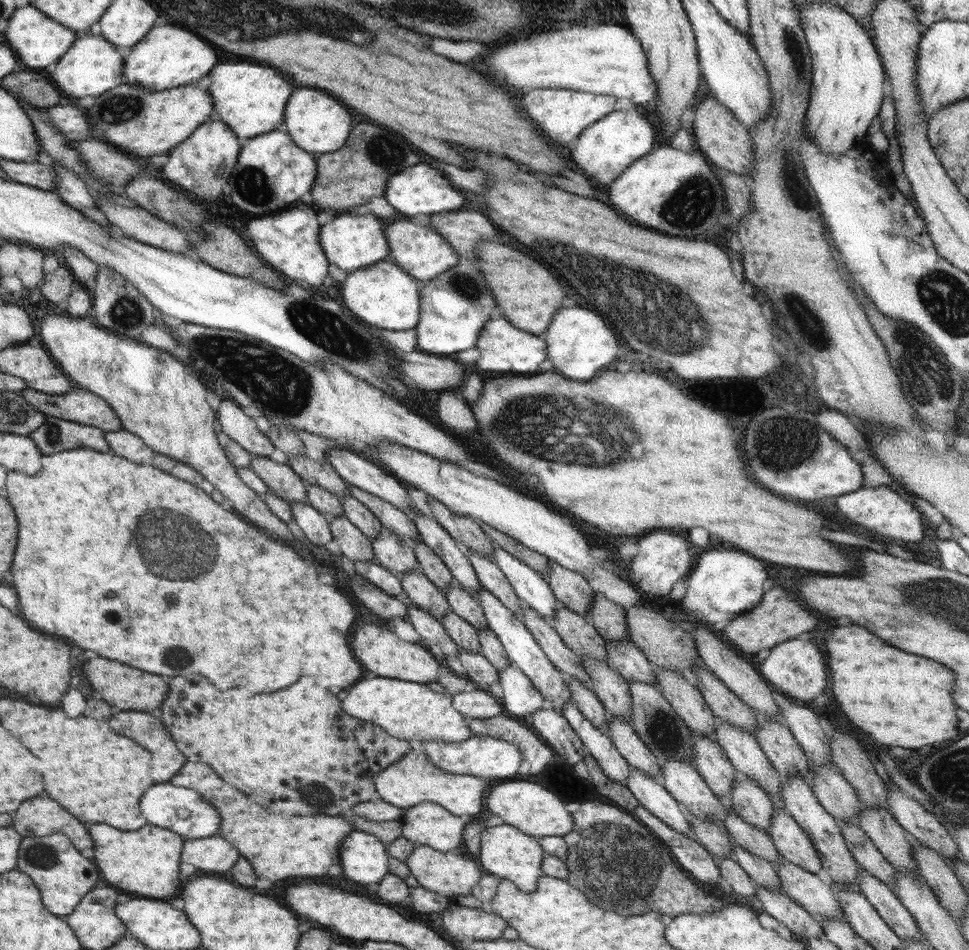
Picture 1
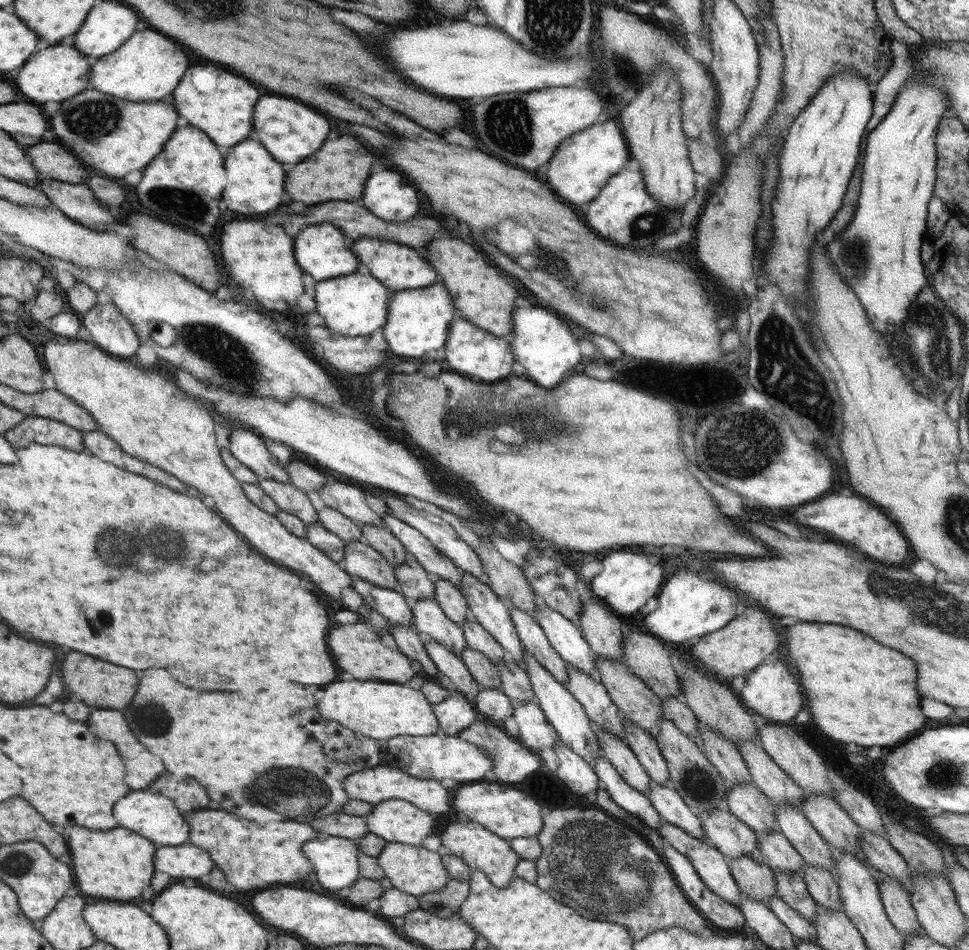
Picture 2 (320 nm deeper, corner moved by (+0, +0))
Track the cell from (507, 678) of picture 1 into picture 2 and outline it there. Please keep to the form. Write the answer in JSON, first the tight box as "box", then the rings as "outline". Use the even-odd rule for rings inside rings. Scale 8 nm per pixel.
{"box":[513,700,558,754],"outline":[[[536,700],[514,707],[513,718],[518,724],[519,741],[535,754],[542,748],[553,748],[558,742],[558,734],[548,723],[546,716]]]}

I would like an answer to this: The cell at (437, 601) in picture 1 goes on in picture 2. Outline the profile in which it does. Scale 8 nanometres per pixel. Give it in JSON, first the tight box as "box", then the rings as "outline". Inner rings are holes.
{"box":[411,598,467,657],"outline":[[[434,598],[417,600],[411,611],[413,612],[412,624],[416,631],[428,634],[432,640],[461,657],[464,649],[467,648],[463,628],[445,615]]]}

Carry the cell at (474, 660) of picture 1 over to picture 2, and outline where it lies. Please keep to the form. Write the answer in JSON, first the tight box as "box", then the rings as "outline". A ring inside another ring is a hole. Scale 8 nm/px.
{"box":[475,688,513,726],"outline":[[[483,688],[475,698],[475,708],[478,713],[486,717],[486,722],[496,726],[503,726],[504,722],[513,717],[511,700],[501,689]]]}

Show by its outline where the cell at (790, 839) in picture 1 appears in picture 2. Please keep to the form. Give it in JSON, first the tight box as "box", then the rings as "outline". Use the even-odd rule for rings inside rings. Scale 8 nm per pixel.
{"box":[802,864,843,910],"outline":[[[805,864],[802,875],[810,896],[817,904],[828,910],[843,910],[839,884],[831,871]]]}

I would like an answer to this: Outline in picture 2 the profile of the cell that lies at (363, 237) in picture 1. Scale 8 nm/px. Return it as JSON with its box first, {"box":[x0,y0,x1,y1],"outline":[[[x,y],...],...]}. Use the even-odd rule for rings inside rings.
{"box":[295,224,361,282],"outline":[[[318,224],[318,226],[308,226],[295,237],[296,261],[300,264],[300,269],[304,274],[311,276],[315,282],[335,279],[339,276],[350,275],[361,271],[360,258],[356,257],[351,248],[352,241],[332,224]]]}

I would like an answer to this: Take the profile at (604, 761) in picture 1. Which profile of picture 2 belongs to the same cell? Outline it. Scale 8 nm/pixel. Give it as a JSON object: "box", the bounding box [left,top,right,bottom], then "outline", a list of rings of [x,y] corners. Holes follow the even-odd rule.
{"box":[593,755,661,833],"outline":[[[602,755],[595,760],[593,770],[599,778],[599,788],[603,788],[618,806],[660,833],[661,816],[647,795],[632,789]]]}

